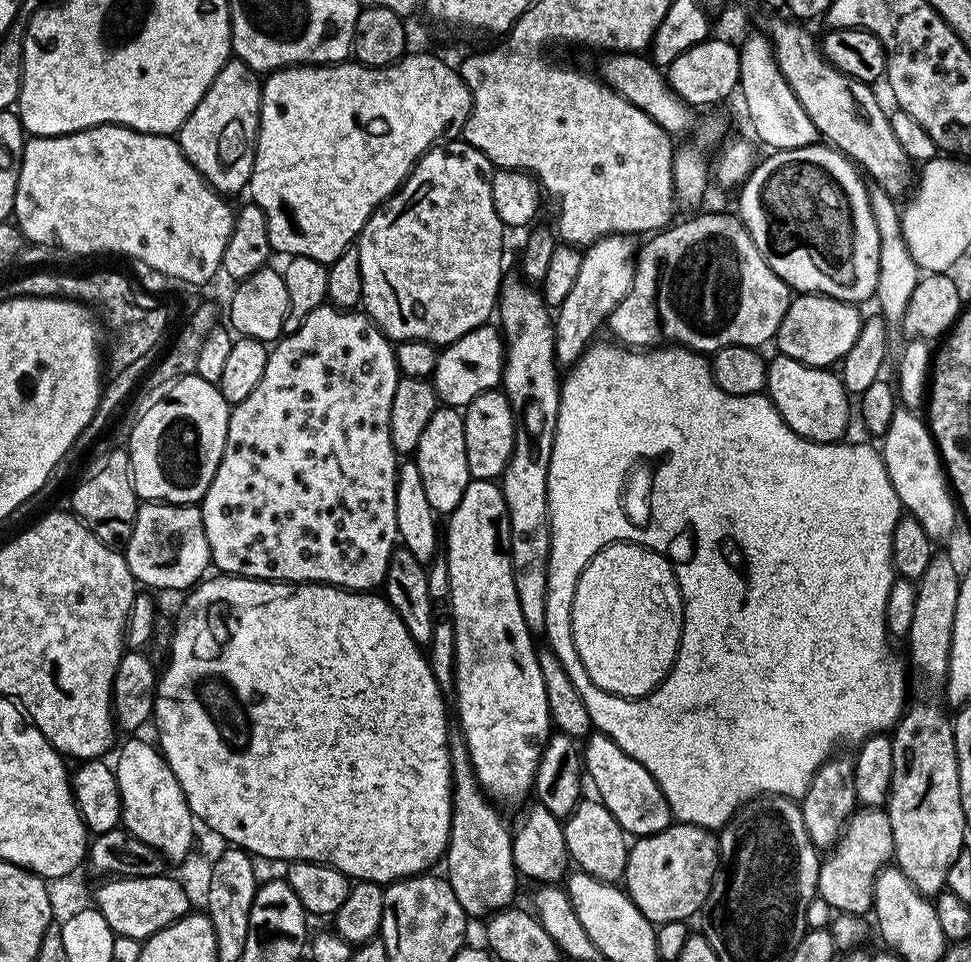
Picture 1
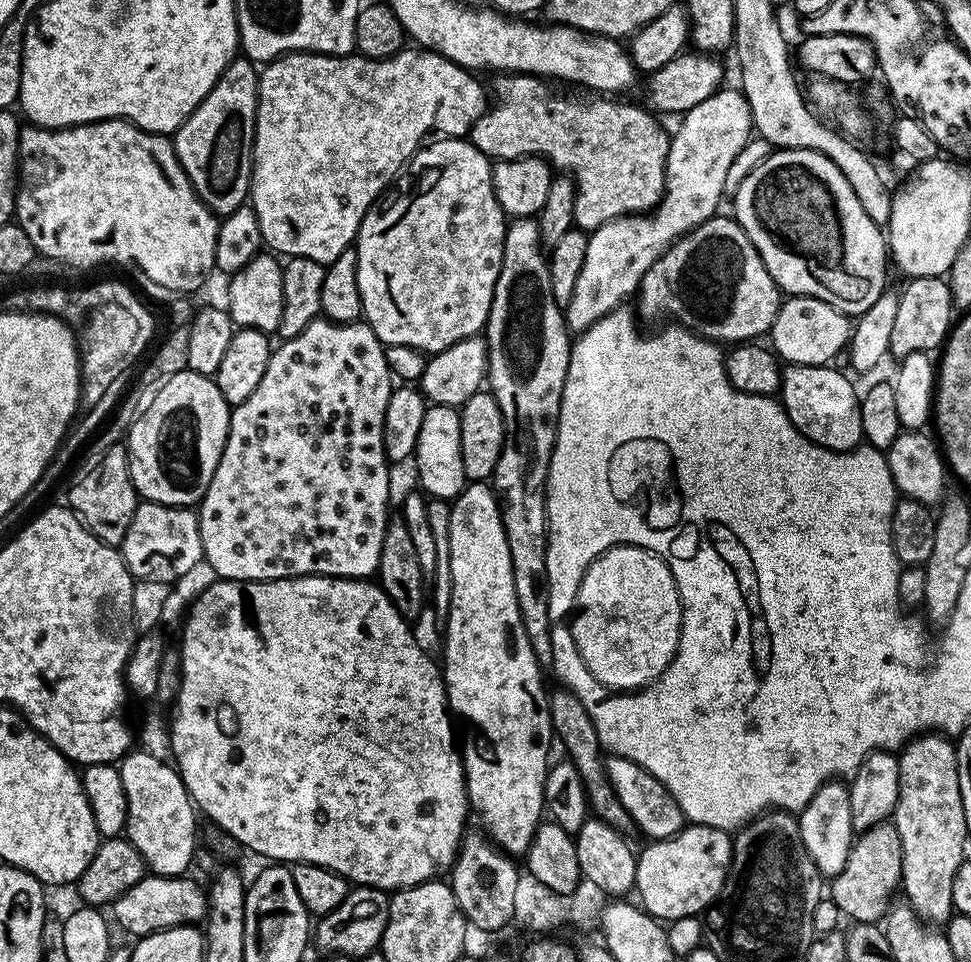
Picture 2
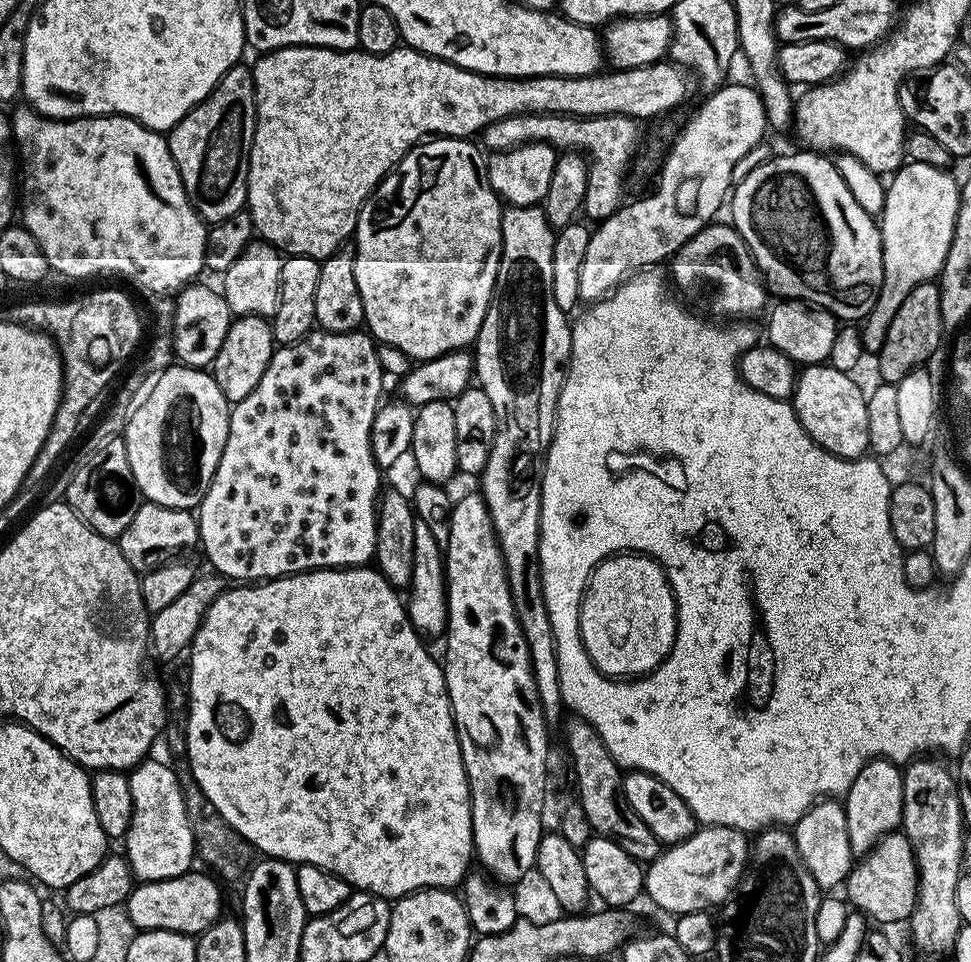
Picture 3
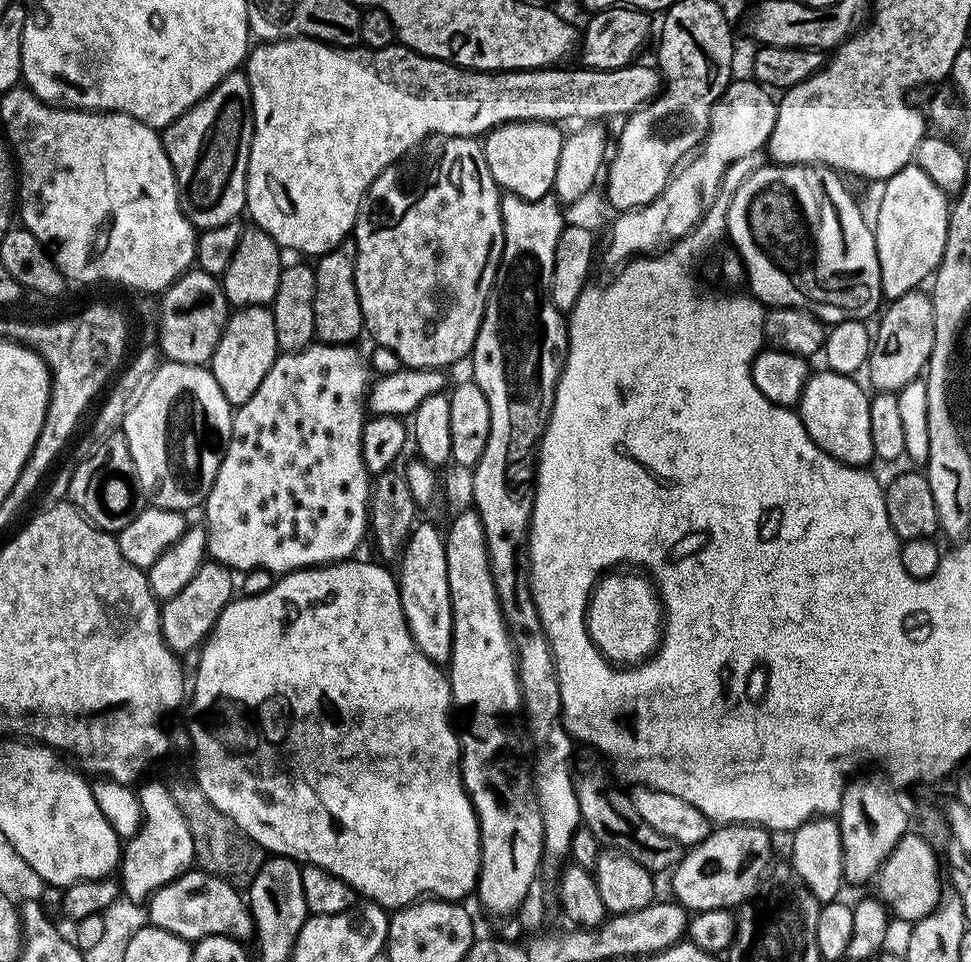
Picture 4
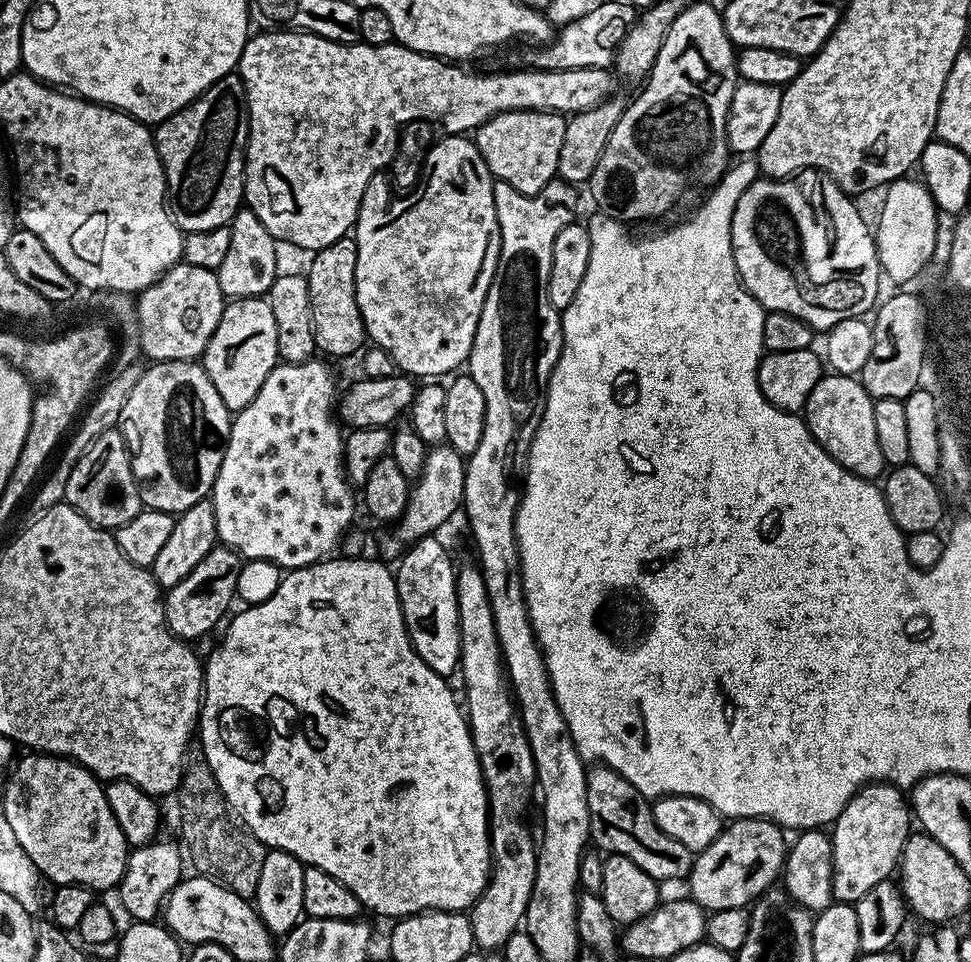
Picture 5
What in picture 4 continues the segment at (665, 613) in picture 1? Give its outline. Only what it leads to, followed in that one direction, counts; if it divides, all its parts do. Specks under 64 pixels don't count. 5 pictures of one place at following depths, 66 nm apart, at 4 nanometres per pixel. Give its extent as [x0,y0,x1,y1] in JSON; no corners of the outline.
[585,570,665,666]

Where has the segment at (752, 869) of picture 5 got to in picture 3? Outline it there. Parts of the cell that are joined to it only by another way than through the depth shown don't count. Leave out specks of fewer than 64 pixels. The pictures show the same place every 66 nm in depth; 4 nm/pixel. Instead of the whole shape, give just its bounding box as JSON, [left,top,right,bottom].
[644,824,750,917]

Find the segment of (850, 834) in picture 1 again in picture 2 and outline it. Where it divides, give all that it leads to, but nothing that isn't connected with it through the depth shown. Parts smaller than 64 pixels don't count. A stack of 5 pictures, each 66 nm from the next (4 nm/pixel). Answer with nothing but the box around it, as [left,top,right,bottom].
[830,822,902,924]

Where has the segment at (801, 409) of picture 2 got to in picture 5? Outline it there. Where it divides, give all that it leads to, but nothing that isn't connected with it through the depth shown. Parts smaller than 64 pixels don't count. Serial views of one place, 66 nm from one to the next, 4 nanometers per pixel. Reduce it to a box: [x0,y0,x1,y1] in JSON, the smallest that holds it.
[802,376,886,481]

